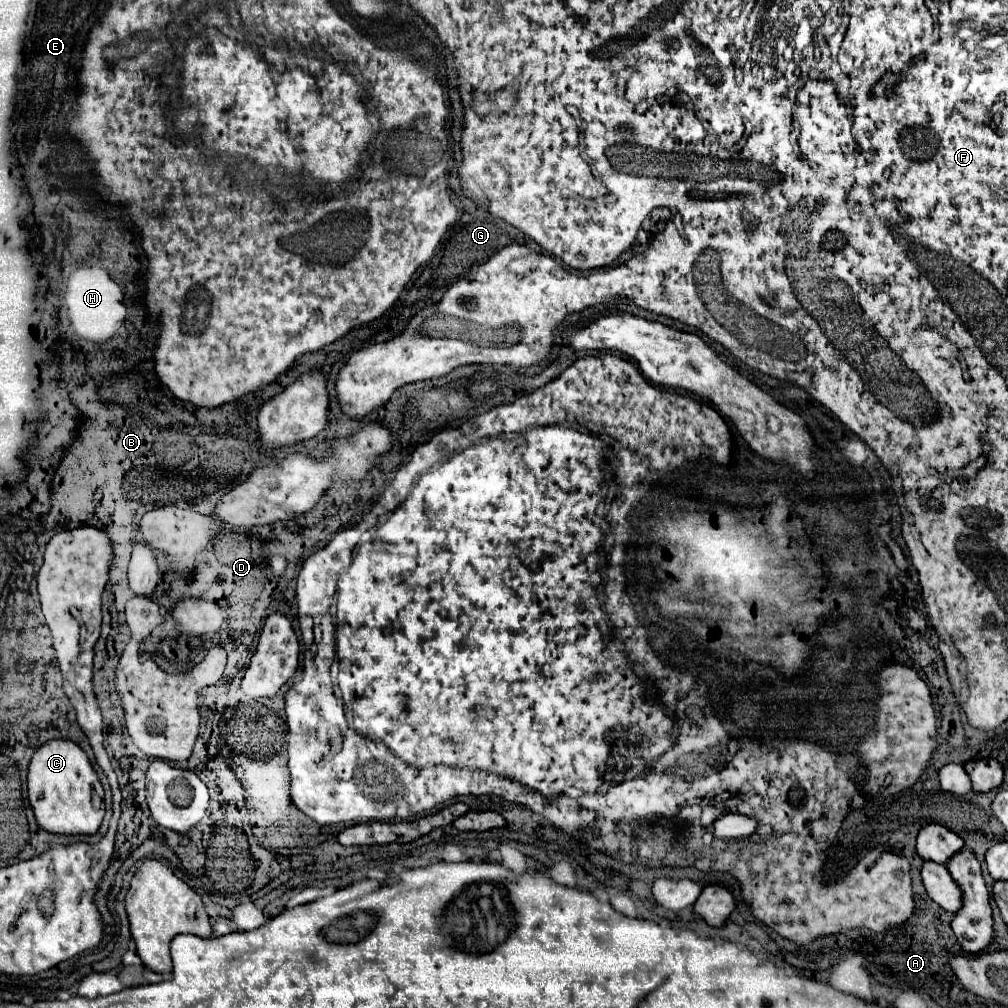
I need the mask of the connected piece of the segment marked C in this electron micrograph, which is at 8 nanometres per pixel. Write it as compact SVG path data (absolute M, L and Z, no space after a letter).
M51 738L41 748L37 748L29 762L27 786L29 802L39 826L55 834L95 834L105 816L105 810L97 810L93 804L95 780L97 772L93 770L85 750L77 746L75 740Z

